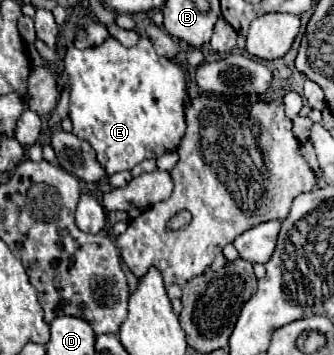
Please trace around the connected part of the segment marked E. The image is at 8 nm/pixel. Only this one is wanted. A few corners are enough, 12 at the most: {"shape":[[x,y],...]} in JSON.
{"shape":[[147,37],[69,47],[73,133],[107,175],[179,147],[185,75]]}

